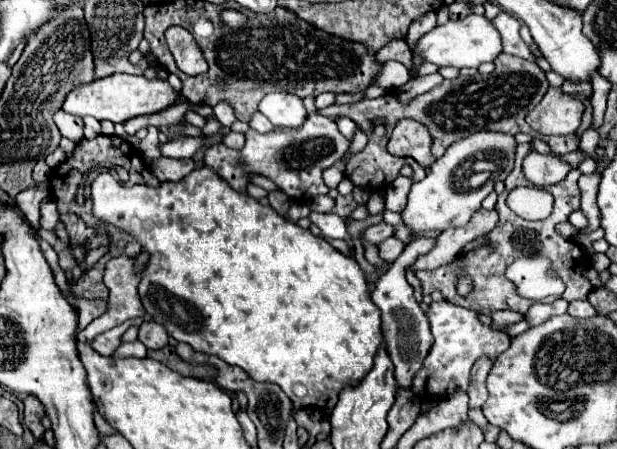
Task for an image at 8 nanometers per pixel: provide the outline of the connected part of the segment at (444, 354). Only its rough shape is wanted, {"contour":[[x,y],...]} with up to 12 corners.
{"contour":[[430,304],[434,344],[414,374],[420,402],[466,390],[474,362],[510,346],[478,312]]}

